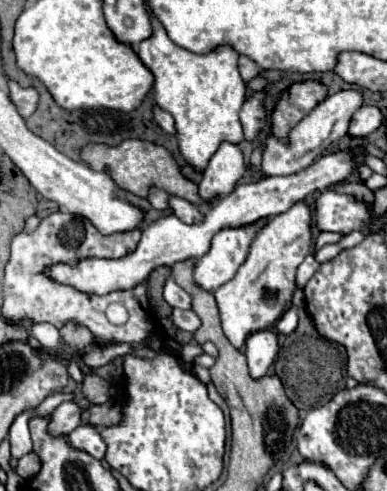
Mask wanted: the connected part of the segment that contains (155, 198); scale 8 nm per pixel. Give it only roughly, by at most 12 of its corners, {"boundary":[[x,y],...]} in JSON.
{"boundary":[[150,187],[148,203],[154,209],[168,209],[168,193]]}

